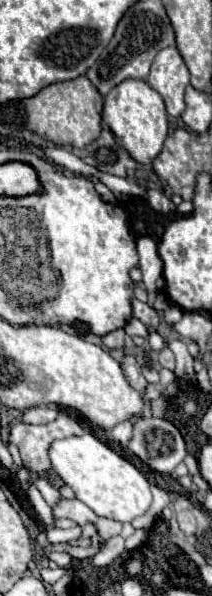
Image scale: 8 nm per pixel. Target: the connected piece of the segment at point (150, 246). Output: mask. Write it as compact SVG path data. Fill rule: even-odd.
M149 236L137 238L137 250L139 250L139 268L143 272L143 284L151 296L155 296L155 280L161 276L161 258L158 253L158 245Z

